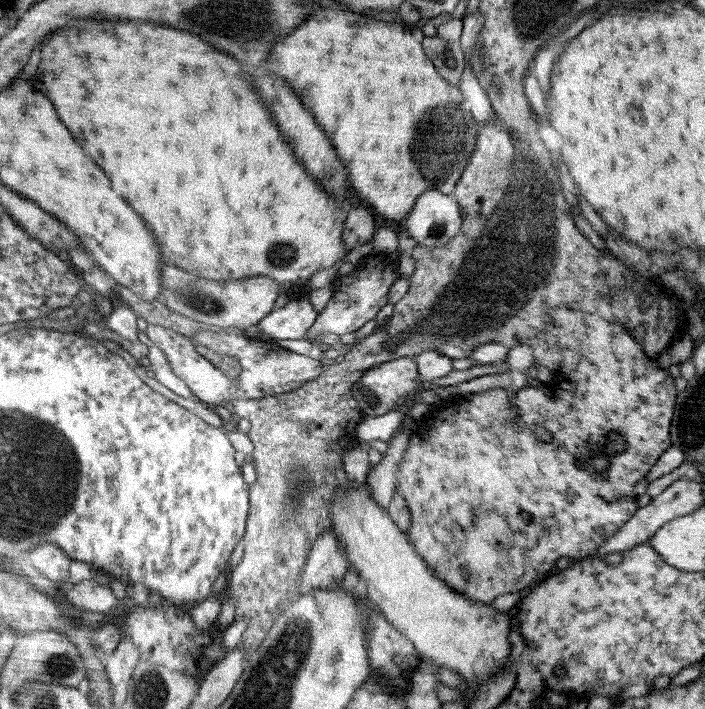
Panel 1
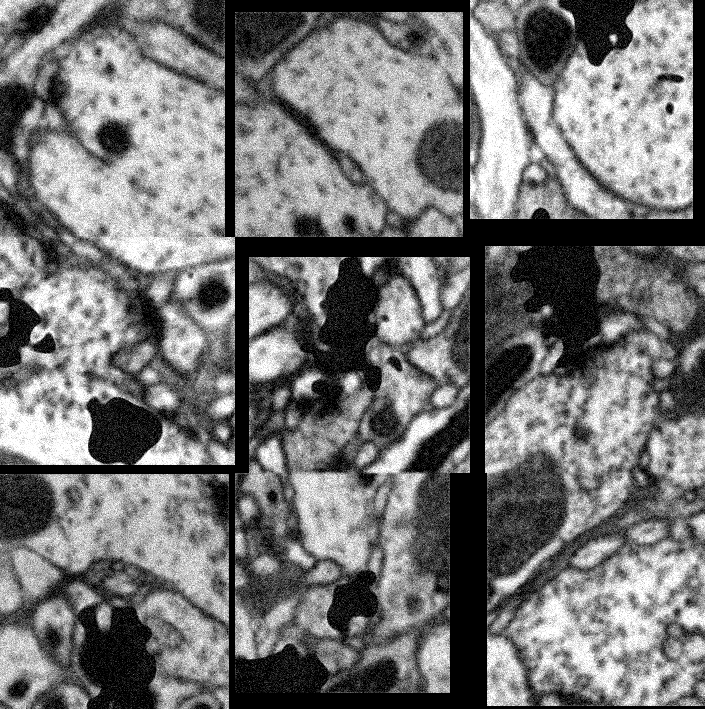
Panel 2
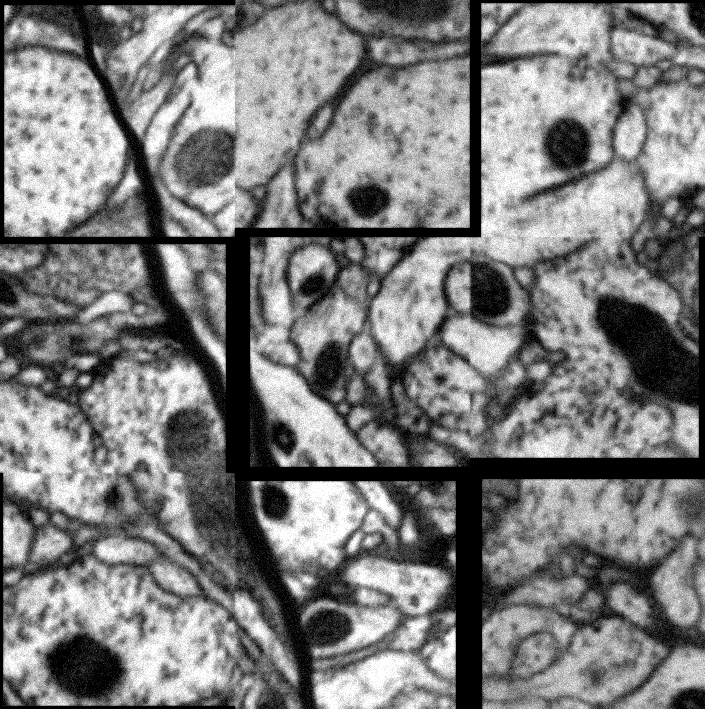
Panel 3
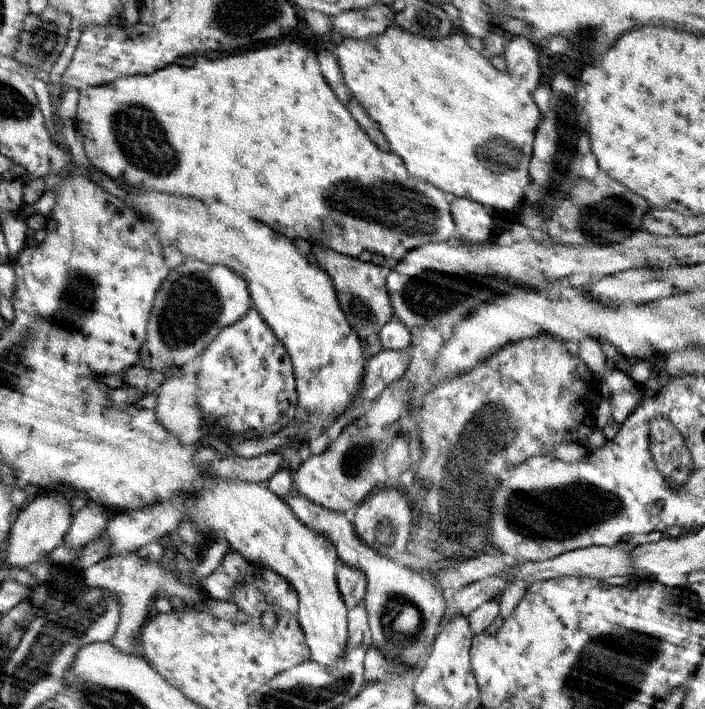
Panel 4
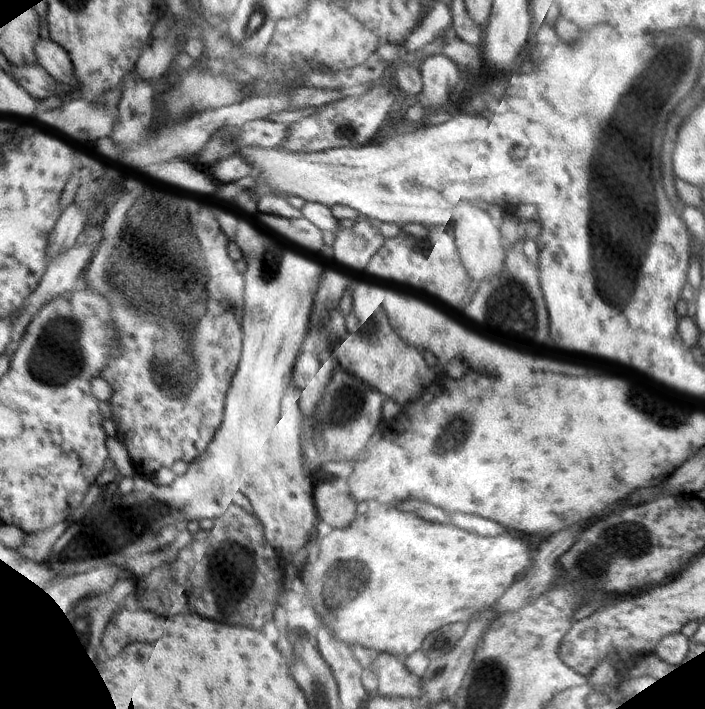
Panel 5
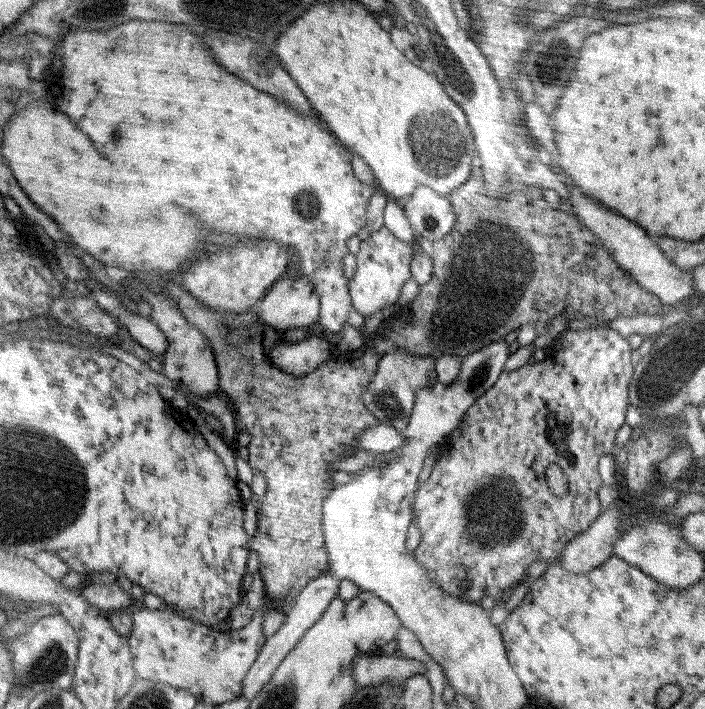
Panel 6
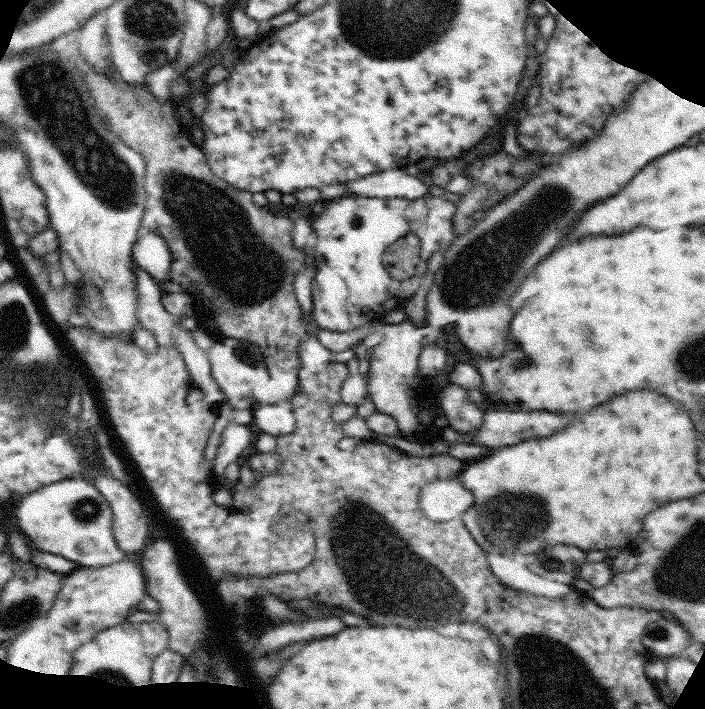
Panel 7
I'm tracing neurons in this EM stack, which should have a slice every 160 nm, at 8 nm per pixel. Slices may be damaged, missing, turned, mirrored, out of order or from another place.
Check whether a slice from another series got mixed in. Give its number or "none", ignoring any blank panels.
none

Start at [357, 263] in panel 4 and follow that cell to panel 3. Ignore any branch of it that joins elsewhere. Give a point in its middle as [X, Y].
[325, 330]

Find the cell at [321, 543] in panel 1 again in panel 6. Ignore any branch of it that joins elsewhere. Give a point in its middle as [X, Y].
[314, 599]

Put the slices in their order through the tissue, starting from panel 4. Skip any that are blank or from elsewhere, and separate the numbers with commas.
4, 5, 3, 2, 6, 1, 7

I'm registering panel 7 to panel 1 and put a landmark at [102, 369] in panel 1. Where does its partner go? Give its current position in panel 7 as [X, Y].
[440, 135]

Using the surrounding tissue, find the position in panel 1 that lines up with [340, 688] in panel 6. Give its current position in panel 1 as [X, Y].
[336, 689]

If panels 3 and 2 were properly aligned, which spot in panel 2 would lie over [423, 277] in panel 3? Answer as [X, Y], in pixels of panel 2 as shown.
[295, 313]

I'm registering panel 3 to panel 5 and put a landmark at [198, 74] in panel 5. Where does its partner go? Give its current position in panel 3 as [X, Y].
[362, 704]

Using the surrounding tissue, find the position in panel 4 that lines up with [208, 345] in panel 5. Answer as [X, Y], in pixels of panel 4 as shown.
[474, 421]

